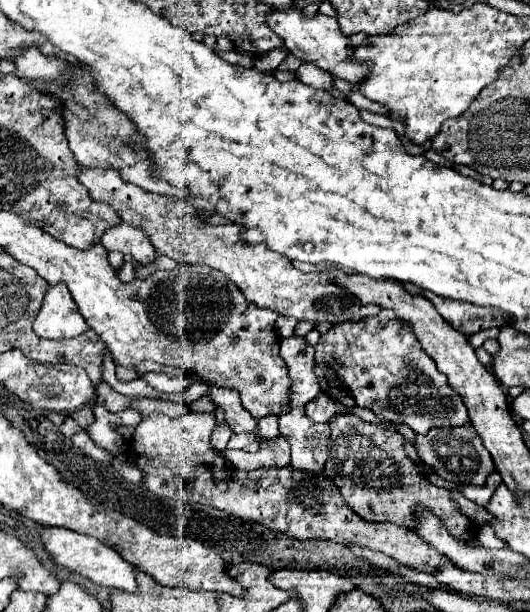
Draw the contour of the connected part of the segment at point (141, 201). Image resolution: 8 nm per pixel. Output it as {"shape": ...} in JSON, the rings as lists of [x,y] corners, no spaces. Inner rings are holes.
{"shape":[[[79,166],[77,180],[89,190],[89,196],[95,202],[105,202],[113,206],[119,218],[125,224],[141,228],[157,254],[169,256],[175,262],[183,264],[207,264],[215,270],[221,270],[229,276],[235,286],[257,306],[271,308],[283,316],[293,316],[297,320],[309,322],[341,322],[341,320],[363,320],[375,316],[379,312],[377,306],[361,306],[355,308],[355,300],[347,290],[335,286],[329,274],[313,272],[303,274],[291,266],[287,258],[269,250],[265,244],[245,244],[235,240],[237,232],[231,234],[231,224],[223,222],[219,214],[211,214],[209,220],[199,218],[199,222],[191,222],[187,226],[187,204],[181,204],[175,198],[159,196],[147,190],[141,190],[135,184],[125,182],[119,176],[117,168],[87,168]],[[167,214],[167,216],[159,216]],[[329,298],[339,298],[339,304],[331,304]]]}

